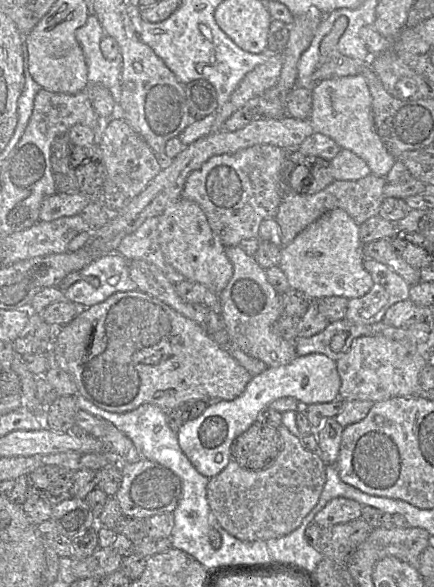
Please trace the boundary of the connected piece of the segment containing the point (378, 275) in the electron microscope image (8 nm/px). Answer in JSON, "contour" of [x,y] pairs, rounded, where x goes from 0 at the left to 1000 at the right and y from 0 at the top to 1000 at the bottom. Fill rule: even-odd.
{"contour":[[[841,440],[836,453],[857,472],[859,489],[839,504],[802,511],[795,545],[850,554],[878,549],[906,518],[940,511],[945,486],[882,448]]]}

